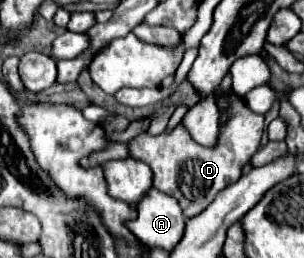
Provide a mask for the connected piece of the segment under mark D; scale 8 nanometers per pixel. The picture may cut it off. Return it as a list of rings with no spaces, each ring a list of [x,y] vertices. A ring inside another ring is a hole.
[[[224,95],[222,99],[216,99],[216,105],[222,107],[222,111],[228,111],[228,119],[220,125],[214,147],[196,143],[190,131],[182,125],[176,125],[172,131],[164,131],[160,135],[150,135],[148,131],[144,131],[128,143],[130,157],[144,161],[152,169],[154,187],[162,193],[172,195],[180,203],[186,217],[204,211],[218,191],[222,191],[242,175],[242,167],[258,151],[264,131],[264,117],[250,111],[238,95]]]

